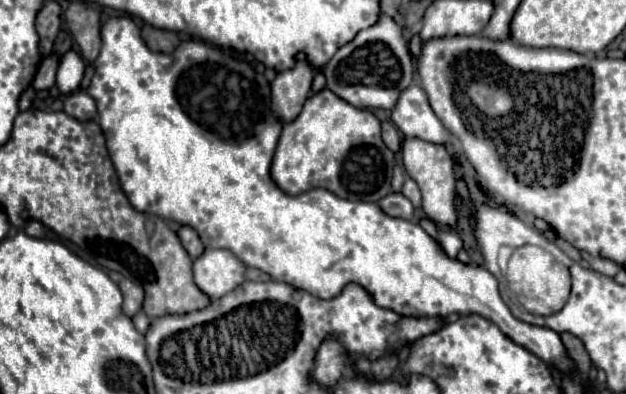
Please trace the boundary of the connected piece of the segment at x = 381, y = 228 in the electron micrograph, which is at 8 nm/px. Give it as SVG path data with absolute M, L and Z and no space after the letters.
M110 17L102 29L100 29L100 37L102 37L102 47L100 47L100 55L96 59L96 71L92 77L90 87L88 87L88 95L96 101L96 109L98 109L98 123L102 127L102 133L106 135L106 147L110 151L112 163L116 167L122 191L126 193L126 197L130 199L132 207L144 213L152 213L170 221L176 221L180 225L188 225L192 227L204 247L214 247L214 249L228 249L234 255L238 255L238 259L242 259L244 265L248 267L256 267L264 273L268 273L274 281L282 281L288 283L296 289L308 291L320 299L332 299L336 297L348 283L358 283L362 285L380 307L392 309L400 315L410 315L410 317L448 317L452 313L458 315L468 315L468 313L476 313L482 315L484 319L490 319L492 323L498 325L498 329L512 339L514 343L518 343L520 347L526 347L530 353L538 355L538 359L542 359L544 363L552 365L554 369L558 369L562 375L572 375L578 373L574 361L570 359L560 335L556 331L550 331L548 327L538 327L538 325L530 325L524 323L520 319L516 319L510 309L506 307L506 303L502 301L500 293L498 293L498 281L494 275L490 275L490 271L486 271L486 267L482 265L474 265L474 263L462 263L458 259L450 259L444 249L440 247L440 243L436 239L432 239L418 223L406 221L406 219L394 219L388 217L376 203L362 203L362 201L348 201L348 199L340 199L334 193L326 191L326 189L312 189L300 195L288 195L282 189L278 189L278 185L270 179L270 163L274 157L274 149L282 131L282 123L274 117L272 113L272 95L270 95L270 83L264 79L262 73L256 73L248 63L238 61L234 55L228 55L224 49L214 47L206 41L184 41L180 43L180 47L172 53L172 55L164 55L164 53L154 53L146 47L146 43L140 37L140 29L136 27L136 23L130 17Z

